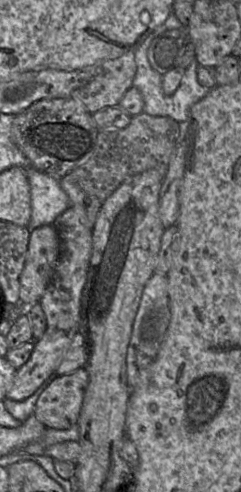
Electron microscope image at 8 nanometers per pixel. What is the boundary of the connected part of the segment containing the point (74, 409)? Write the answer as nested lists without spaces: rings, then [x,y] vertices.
[[[85,368],[57,377],[39,396],[33,416],[46,428],[71,429],[77,424],[88,380]]]

